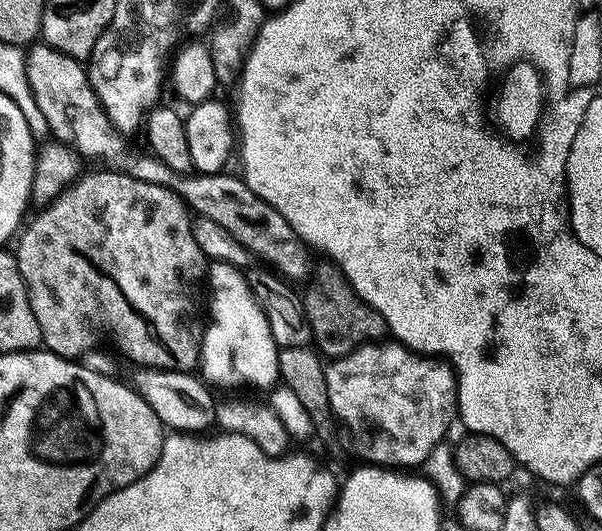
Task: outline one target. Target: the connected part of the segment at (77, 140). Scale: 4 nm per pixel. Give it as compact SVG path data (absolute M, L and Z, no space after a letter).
M35 42L31 45L29 45L28 51L25 53L26 57L26 66L27 66L27 76L28 76L28 82L31 87L32 96L34 96L36 100L36 105L40 106L40 111L44 113L45 121L48 122L48 126L50 127L50 135L53 137L57 143L64 144L68 148L73 148L75 153L79 157L85 158L85 156L91 156L94 160L103 160L103 165L109 166L113 171L116 172L123 172L124 174L128 174L132 178L140 178L140 182L152 182L152 186L164 186L168 190L172 190L174 193L178 195L178 197L181 198L181 200L186 201L187 208L190 209L191 213L197 214L199 216L204 216L206 218L211 218L212 222L216 222L218 226L224 227L224 230L228 230L229 233L232 234L234 238L242 246L244 246L247 250L247 253L250 253L251 255L258 255L262 258L264 258L266 261L264 261L269 267L279 276L281 276L283 279L286 279L290 282L295 282L294 280L302 280L306 277L306 279L311 275L311 272L314 268L314 262L311 262L310 256L312 257L311 251L309 250L309 247L303 243L301 238L298 234L293 230L292 226L288 225L288 220L284 218L282 214L278 210L276 210L275 207L270 206L268 203L264 202L263 199L260 199L258 195L255 194L254 191L246 183L244 183L239 175L234 174L234 176L228 176L226 172L221 173L194 173L193 171L189 172L177 172L176 170L172 170L170 167L167 166L167 164L158 159L157 156L153 154L145 154L146 156L141 156L138 152L133 152L132 149L129 148L128 145L126 145L126 140L121 131L118 131L115 129L114 124L111 122L111 120L108 118L108 114L104 109L102 109L102 104L100 101L98 101L97 94L94 93L94 87L90 85L90 78L87 72L87 69L84 67L83 61L77 60L76 58L72 58L68 54L60 54L60 50L56 50L52 46L48 46L45 44L45 42Z

